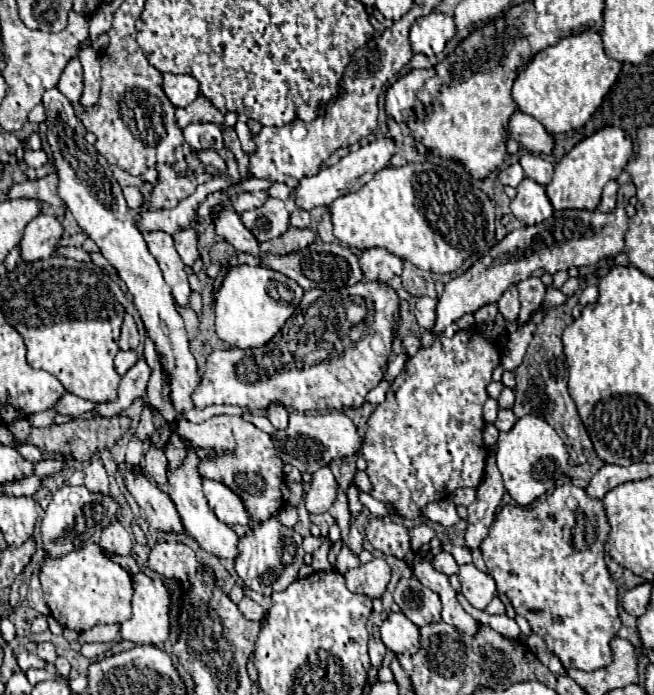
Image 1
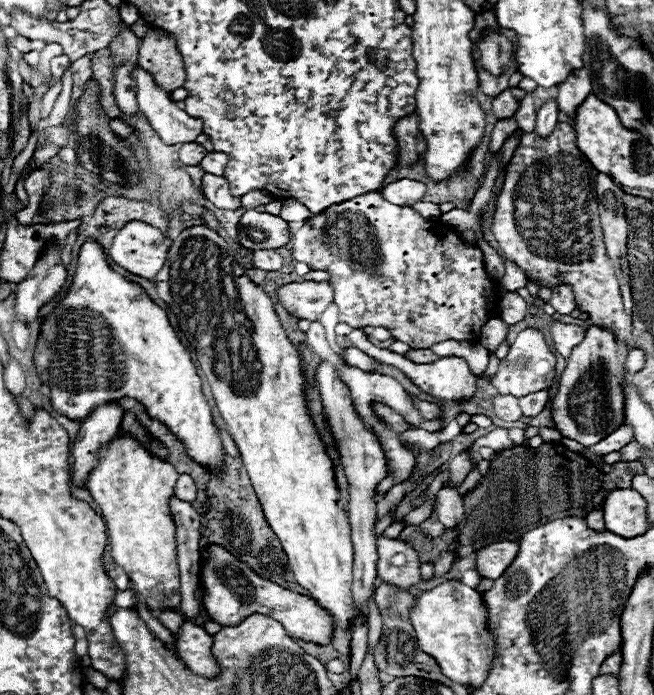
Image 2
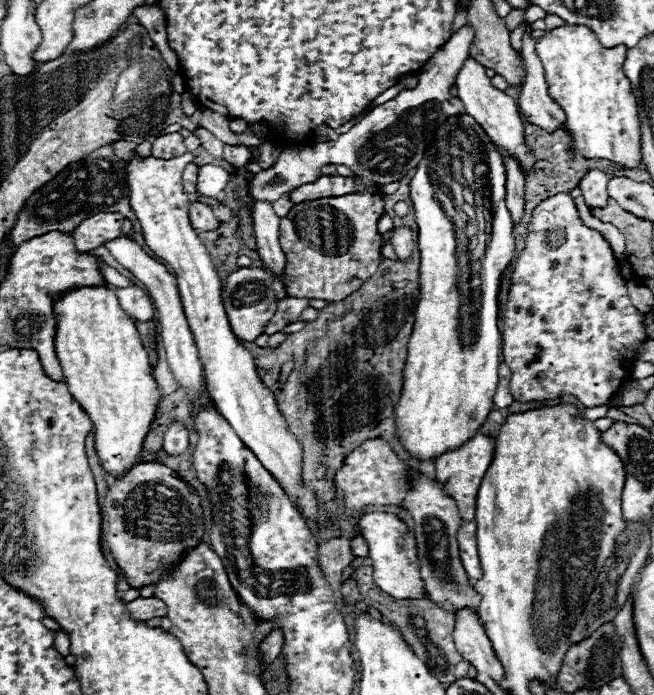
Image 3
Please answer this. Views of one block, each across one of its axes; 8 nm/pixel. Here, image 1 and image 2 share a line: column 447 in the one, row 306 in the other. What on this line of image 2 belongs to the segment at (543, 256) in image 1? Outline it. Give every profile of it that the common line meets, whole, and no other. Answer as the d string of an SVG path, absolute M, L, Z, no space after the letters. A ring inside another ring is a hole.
M326 282L284 284L278 290L280 304L296 318L306 318L310 322L318 320L318 316L326 310L332 298L334 298L334 288Z

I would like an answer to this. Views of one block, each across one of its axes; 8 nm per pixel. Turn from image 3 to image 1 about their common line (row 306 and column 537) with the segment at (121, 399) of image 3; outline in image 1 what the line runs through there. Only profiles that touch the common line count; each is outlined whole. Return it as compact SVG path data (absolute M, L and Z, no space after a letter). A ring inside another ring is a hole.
M586 30L578 36L562 38L556 46L538 52L518 74L512 98L520 112L536 118L550 134L570 132L582 128L590 120L610 86L616 82L620 68L620 62L604 54L600 34Z

